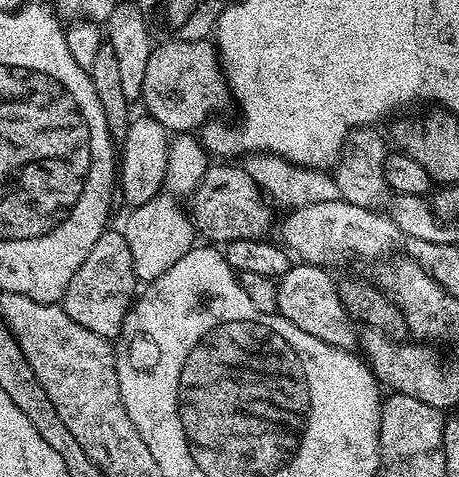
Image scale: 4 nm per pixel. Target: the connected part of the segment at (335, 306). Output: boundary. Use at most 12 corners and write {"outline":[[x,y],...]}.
{"outline":[[293,264],[277,281],[294,328],[352,350],[358,330],[337,279]]}

